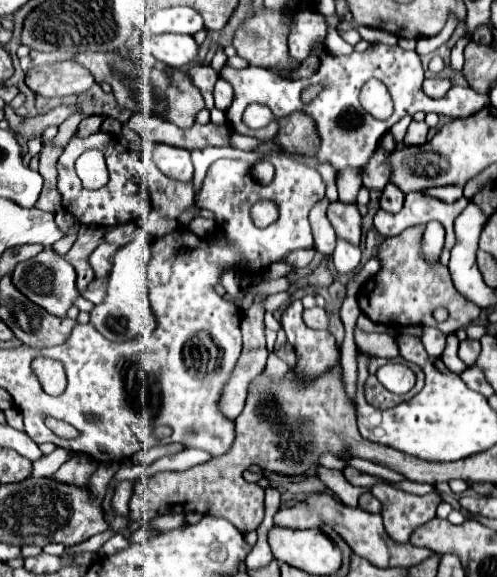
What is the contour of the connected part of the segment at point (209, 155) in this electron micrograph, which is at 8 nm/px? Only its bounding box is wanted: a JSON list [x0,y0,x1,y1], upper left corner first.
[193,147,257,191]

